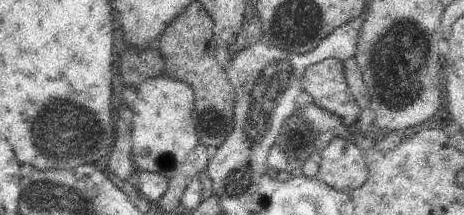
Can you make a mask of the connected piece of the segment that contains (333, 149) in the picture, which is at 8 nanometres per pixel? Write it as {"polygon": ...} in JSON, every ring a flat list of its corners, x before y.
{"polygon":[[349,138,333,139,321,151,322,159,316,177,331,188,348,195,361,188,369,176,369,170,365,152,356,145]]}

